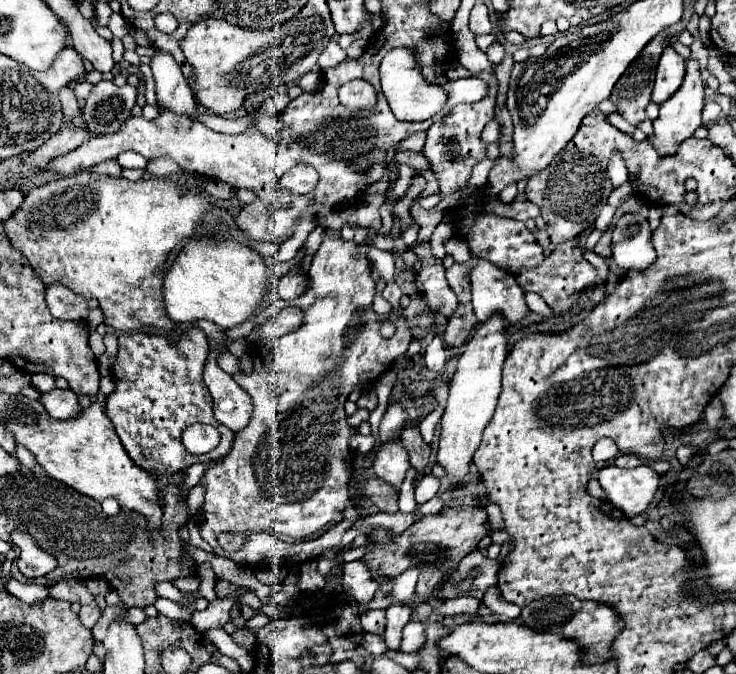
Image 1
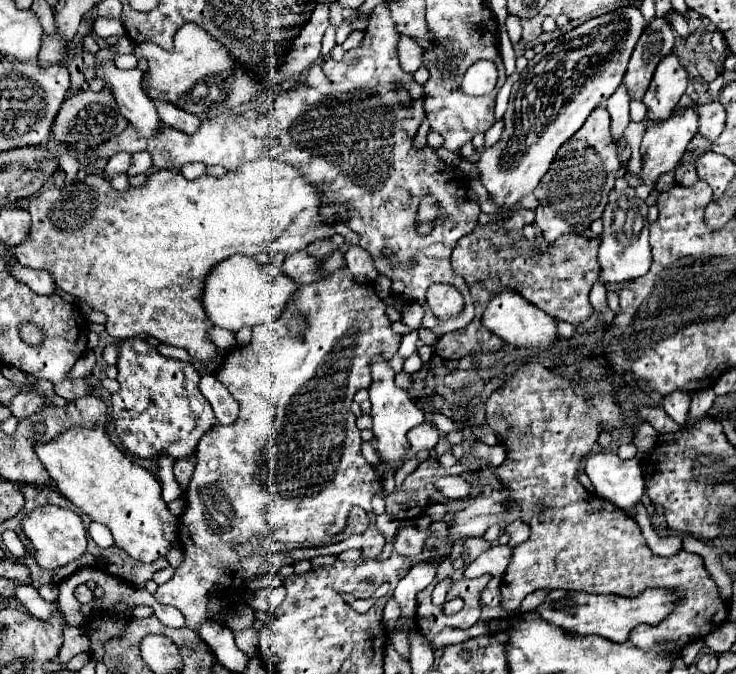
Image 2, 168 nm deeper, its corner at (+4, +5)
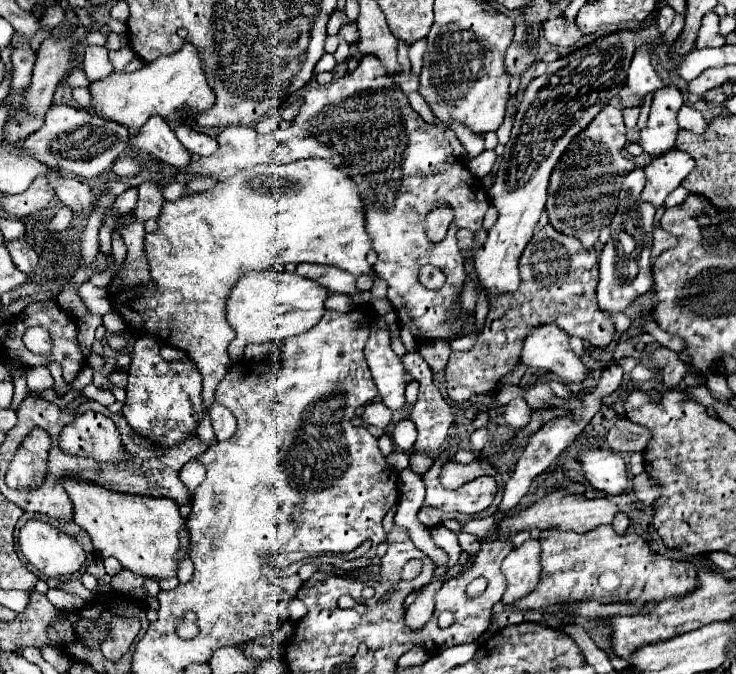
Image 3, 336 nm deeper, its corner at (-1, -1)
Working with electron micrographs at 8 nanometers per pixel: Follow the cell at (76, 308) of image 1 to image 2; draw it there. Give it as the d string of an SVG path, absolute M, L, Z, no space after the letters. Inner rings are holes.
M14 257L8 261L8 271L10 275L14 275L18 281L26 283L34 293L40 295L52 295L54 293L54 279L50 277L50 273L46 271L36 271L36 269L26 269L24 265L20 265Z

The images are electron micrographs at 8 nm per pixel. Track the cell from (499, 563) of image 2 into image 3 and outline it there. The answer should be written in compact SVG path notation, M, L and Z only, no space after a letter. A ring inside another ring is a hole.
M531 537L521 547L513 549L503 559L501 573L507 579L507 589L501 601L507 605L535 589L535 583L539 581L539 541Z

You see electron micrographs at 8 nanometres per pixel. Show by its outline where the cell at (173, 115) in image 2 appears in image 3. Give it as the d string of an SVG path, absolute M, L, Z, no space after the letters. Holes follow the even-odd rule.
M181 125L181 127L175 127L173 131L175 131L177 139L179 139L179 141L187 147L187 151L191 151L191 153L211 155L211 153L215 153L215 149L217 149L215 139L209 137L209 135L205 135L205 133L201 133L201 131L195 131L195 129L183 127L183 125Z

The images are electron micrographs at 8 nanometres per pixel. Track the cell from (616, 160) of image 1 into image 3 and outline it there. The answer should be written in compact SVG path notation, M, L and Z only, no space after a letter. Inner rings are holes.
M643 43L631 61L629 75L627 75L627 89L639 97L645 97L647 93L657 91L663 87L663 81L651 67L651 53L653 53L653 43Z

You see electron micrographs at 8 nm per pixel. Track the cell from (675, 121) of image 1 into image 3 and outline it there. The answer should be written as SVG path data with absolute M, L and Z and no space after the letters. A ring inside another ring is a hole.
M669 149L653 157L645 167L647 183L641 191L641 199L651 203L653 207L661 207L665 197L679 187L679 183L685 179L685 175L691 173L693 167L695 161L691 159L691 155L679 149Z

